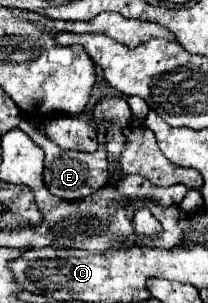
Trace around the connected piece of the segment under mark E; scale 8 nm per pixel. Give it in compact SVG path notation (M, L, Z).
M23 119L19 125L21 131L25 131L43 151L45 151L45 169L43 169L43 183L45 187L59 199L65 201L77 201L83 199L87 195L91 195L93 191L101 189L107 179L109 179L109 169L107 169L107 149L105 149L105 135L103 135L103 127L99 127L99 149L95 153L81 153L81 151L65 151L61 147L57 147L51 139L47 139L43 127L39 127L37 123L31 123L29 119Z

